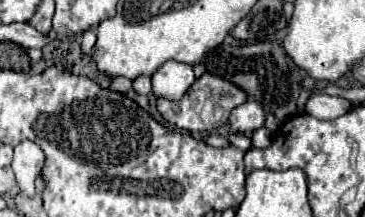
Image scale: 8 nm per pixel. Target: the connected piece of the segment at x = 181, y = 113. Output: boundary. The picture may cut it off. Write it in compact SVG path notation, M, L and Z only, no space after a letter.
M205 72L201 78L197 78L193 82L193 86L187 90L187 94L183 94L181 100L167 100L167 98L157 98L157 110L159 114L173 124L177 130L187 130L187 132L217 132L223 124L227 124L229 114L235 106L241 106L243 102L247 102L247 94L243 94L243 90L239 90L239 86L227 82L225 78L213 76L209 72Z

